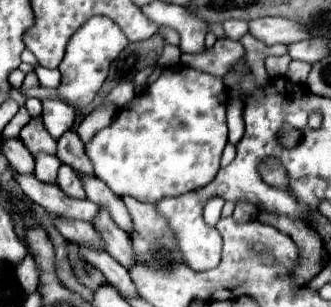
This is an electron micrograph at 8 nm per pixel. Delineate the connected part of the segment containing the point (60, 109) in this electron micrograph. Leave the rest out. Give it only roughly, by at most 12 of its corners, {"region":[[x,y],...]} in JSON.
{"region":[[44,99],[42,119],[58,139],[74,123],[74,111],[60,99]]}

